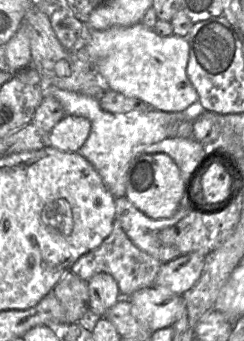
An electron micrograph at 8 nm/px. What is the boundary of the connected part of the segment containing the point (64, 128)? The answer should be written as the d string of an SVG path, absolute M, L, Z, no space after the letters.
M66 115L50 132L49 145L63 152L78 152L91 133L91 122L74 115Z

